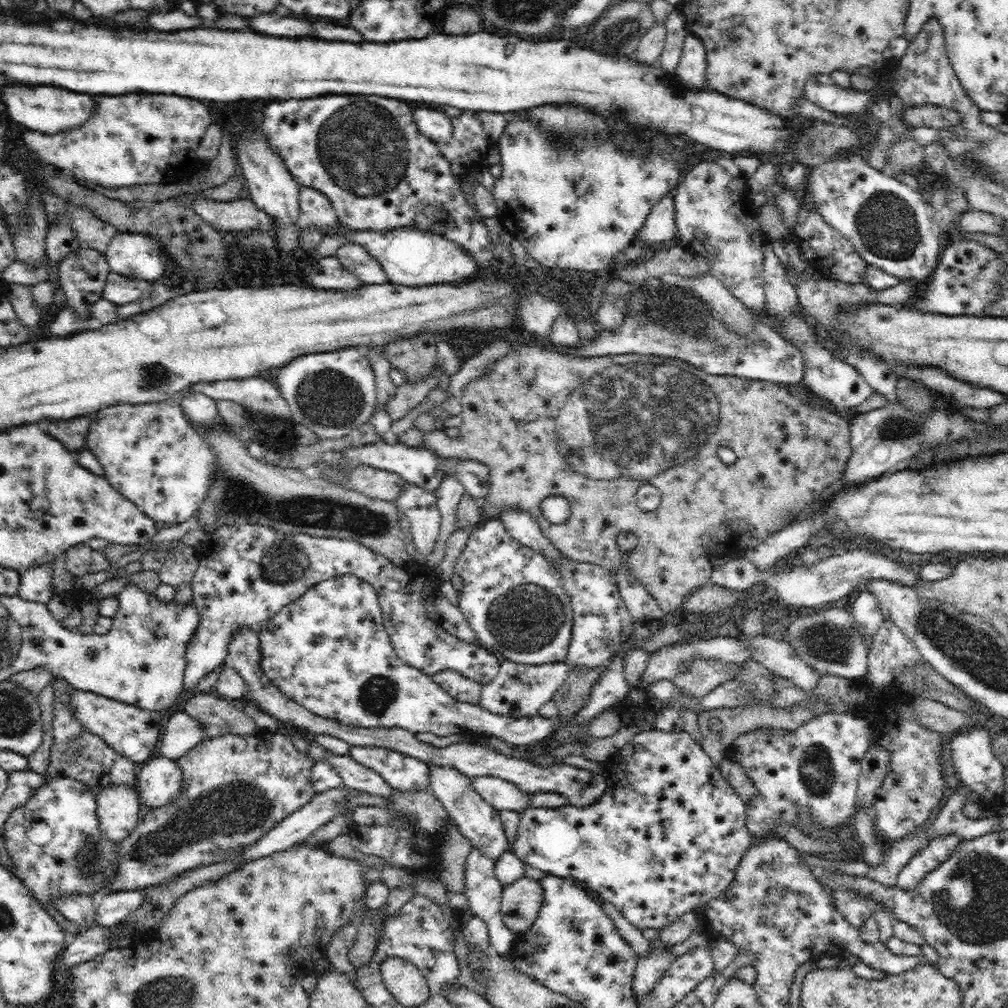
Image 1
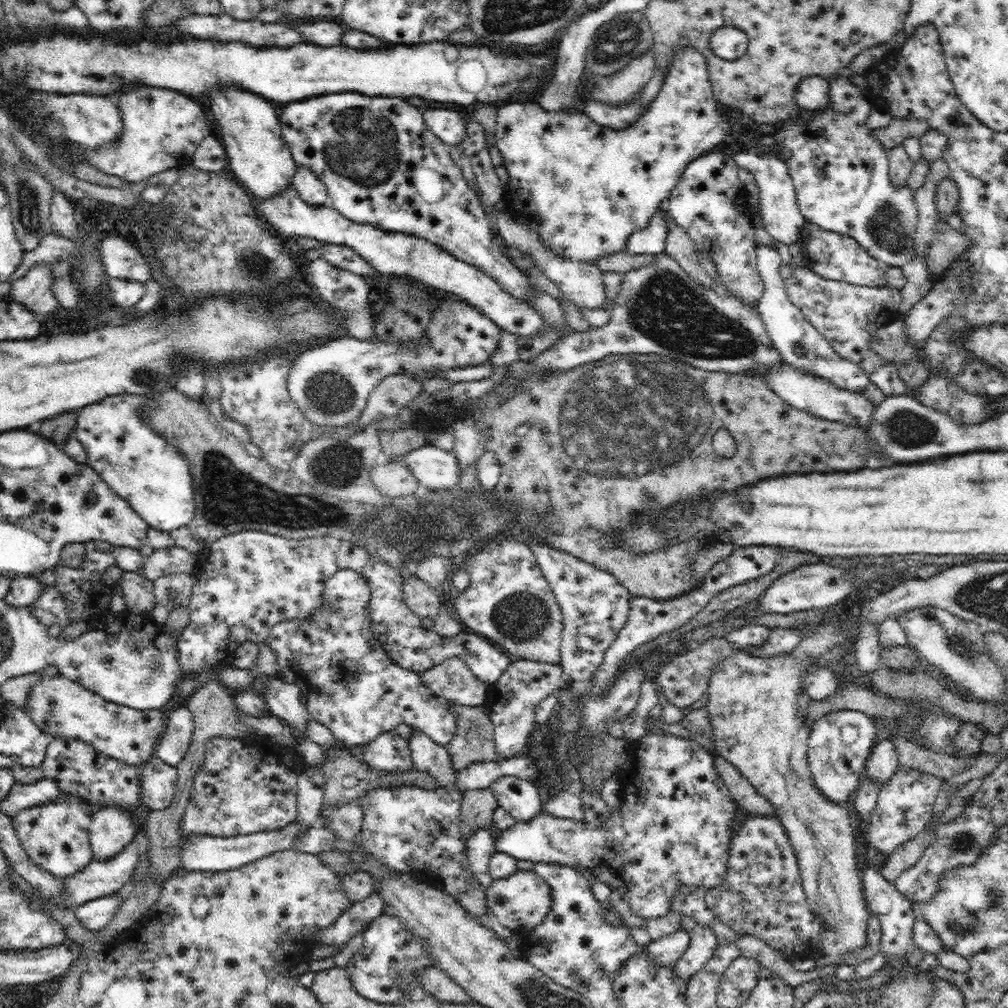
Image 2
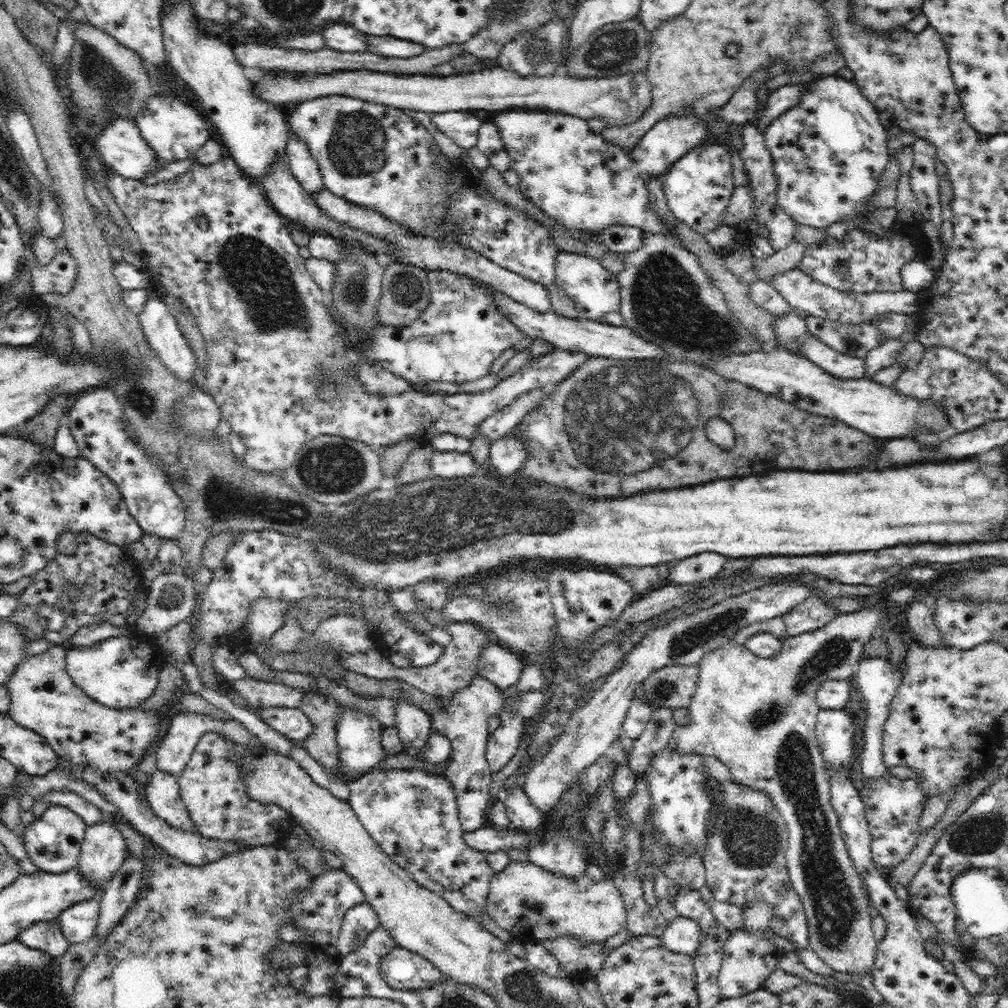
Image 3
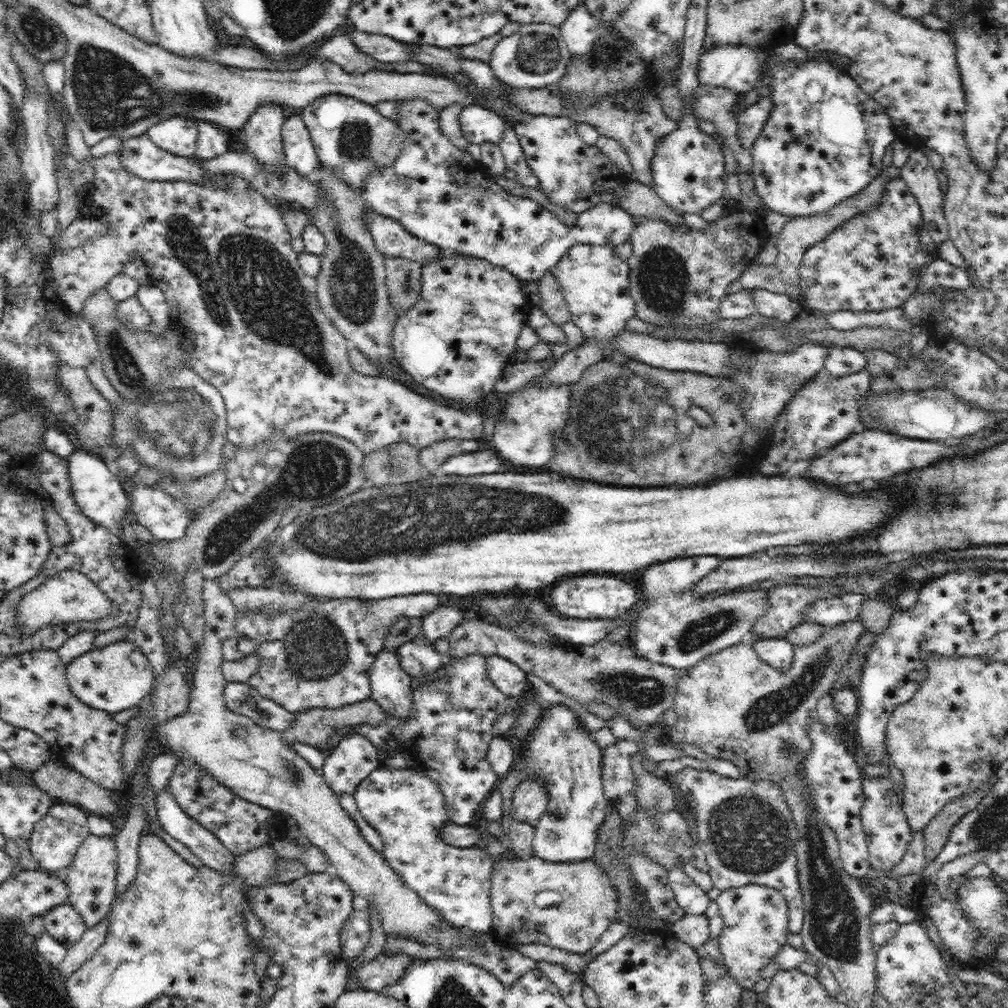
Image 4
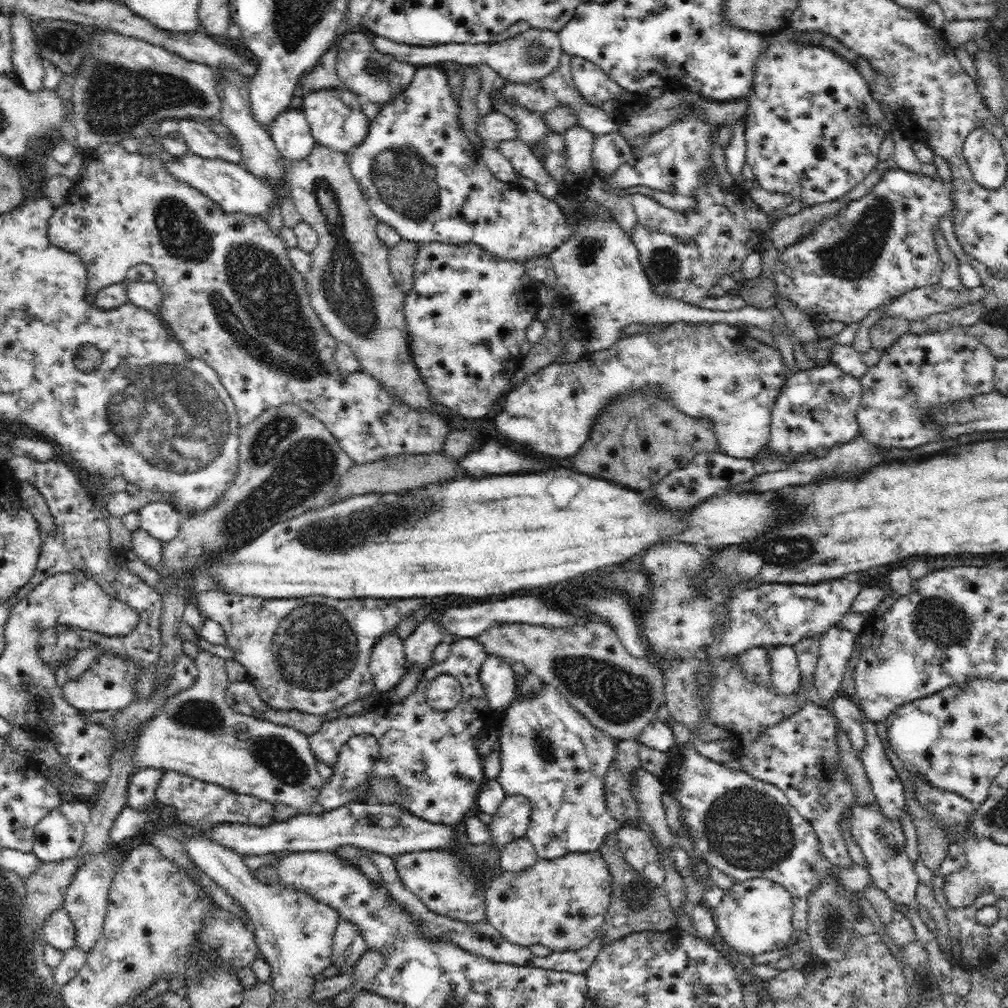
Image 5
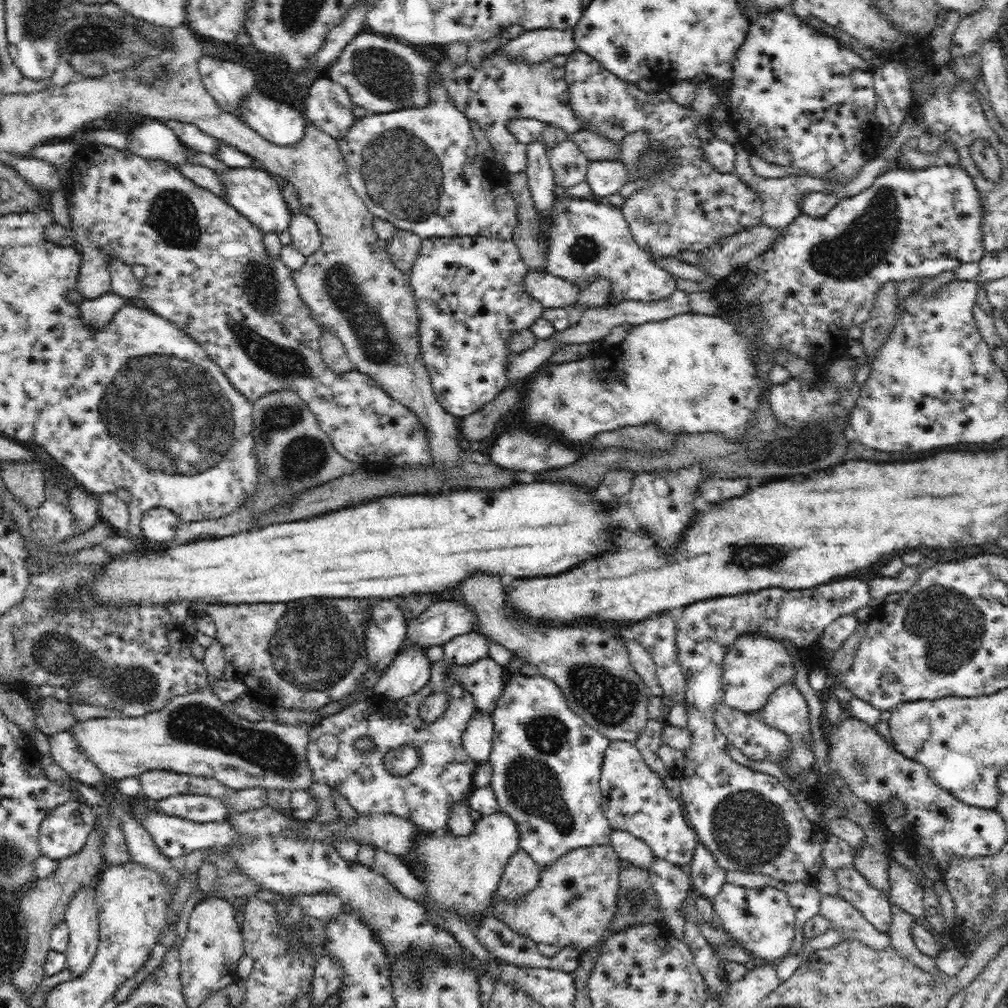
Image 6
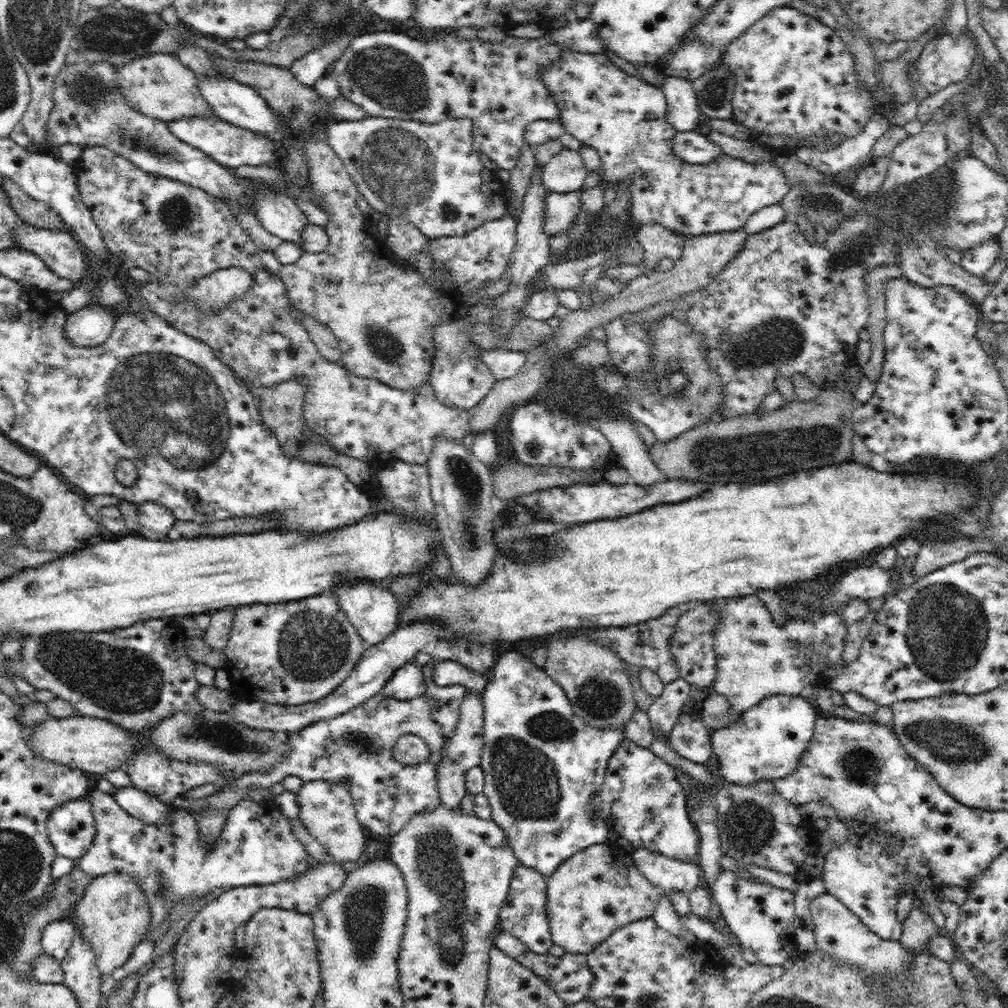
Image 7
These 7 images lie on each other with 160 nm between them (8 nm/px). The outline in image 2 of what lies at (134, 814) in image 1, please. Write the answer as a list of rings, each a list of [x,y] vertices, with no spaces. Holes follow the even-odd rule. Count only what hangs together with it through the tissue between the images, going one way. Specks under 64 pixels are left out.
[[[102,806],[93,812],[89,828],[89,843],[93,858],[108,860],[122,852],[137,834],[132,813],[128,809]]]

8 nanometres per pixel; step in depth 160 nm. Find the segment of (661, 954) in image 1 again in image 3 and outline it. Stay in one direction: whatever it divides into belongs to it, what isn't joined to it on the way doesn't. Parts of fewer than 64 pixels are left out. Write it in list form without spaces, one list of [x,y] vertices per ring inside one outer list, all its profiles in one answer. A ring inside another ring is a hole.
[[[679,916],[659,936],[660,943],[672,952],[694,956],[700,946],[700,925],[695,920]]]

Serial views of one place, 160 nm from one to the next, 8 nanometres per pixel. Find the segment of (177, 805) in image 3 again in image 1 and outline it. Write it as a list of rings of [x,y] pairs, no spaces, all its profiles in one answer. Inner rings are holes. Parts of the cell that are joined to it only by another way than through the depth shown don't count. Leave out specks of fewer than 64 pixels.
[[[159,753],[138,765],[137,769],[136,788],[141,802],[148,807],[166,806],[184,786],[178,762]]]

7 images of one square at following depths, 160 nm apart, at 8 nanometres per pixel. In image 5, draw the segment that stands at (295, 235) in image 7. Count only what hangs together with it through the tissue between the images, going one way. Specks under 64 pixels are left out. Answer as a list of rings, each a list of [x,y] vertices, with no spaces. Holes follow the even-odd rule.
[[[190,153],[175,161],[164,162],[164,167],[174,177],[187,182],[213,202],[216,202],[226,214],[241,212],[266,219],[271,207],[275,204],[276,197],[272,192],[272,187],[254,174],[250,174],[240,163],[204,158],[196,153]]]

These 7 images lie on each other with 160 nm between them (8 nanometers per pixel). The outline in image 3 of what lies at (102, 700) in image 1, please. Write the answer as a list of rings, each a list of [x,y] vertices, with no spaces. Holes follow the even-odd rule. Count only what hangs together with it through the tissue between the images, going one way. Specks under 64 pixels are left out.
[[[54,644],[46,652],[28,657],[16,667],[14,674],[5,683],[10,695],[10,710],[6,714],[10,715],[16,724],[40,734],[56,752],[58,758],[62,756],[61,758],[65,758],[73,766],[78,768],[87,766],[100,774],[114,770],[133,772],[151,748],[151,742],[156,740],[160,726],[167,722],[166,719],[157,710],[110,709],[90,698],[69,676],[65,652],[64,646]]]

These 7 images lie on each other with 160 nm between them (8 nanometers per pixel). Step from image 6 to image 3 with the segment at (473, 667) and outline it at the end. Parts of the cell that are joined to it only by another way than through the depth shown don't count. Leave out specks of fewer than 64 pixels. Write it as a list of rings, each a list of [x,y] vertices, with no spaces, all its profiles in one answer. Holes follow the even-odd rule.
[[[488,644],[480,650],[477,675],[492,682],[500,691],[516,685],[522,673],[516,654],[500,644]]]

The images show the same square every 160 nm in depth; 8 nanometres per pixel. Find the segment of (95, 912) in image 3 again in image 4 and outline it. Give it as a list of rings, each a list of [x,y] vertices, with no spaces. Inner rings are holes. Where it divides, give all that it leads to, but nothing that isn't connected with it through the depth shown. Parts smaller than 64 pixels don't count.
[[[69,901],[51,908],[43,916],[43,925],[50,936],[67,947],[78,942],[87,929],[84,919]]]

